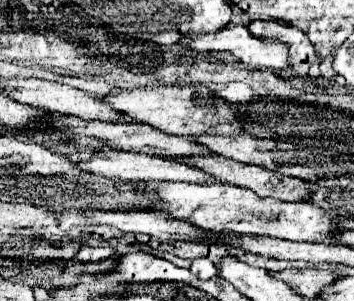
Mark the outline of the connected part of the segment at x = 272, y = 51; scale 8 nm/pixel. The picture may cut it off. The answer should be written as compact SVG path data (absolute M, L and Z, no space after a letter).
M237 24L237 26L231 26L231 28L223 28L219 32L213 32L213 34L189 34L187 36L187 46L193 48L195 52L211 52L211 50L217 50L217 52L231 52L235 54L243 64L247 64L249 68L255 68L255 70L271 70L271 72L285 72L289 68L289 46L285 46L285 42L269 42L265 38L257 38L249 32L247 26L243 24Z

